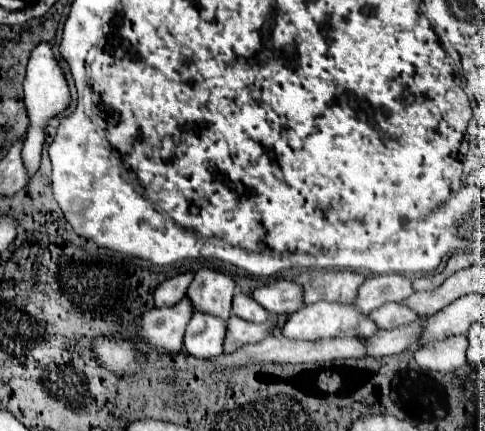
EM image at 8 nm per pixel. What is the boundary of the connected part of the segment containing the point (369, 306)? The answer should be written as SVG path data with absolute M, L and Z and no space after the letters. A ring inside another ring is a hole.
M384 274L384 276L370 276L358 290L356 308L360 312L370 314L374 308L380 308L388 302L402 302L406 296L414 292L410 276L404 274Z

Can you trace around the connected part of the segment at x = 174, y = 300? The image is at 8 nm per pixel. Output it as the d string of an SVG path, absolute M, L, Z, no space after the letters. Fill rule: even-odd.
M184 272L184 274L176 274L176 276L164 280L156 288L156 292L154 292L156 306L162 308L162 306L174 306L174 304L178 304L184 298L184 294L186 294L192 278L194 278L192 272Z

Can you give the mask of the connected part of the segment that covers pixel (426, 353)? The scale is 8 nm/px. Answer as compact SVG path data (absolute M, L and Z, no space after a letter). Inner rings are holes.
M450 336L446 340L434 340L430 344L422 344L414 354L414 360L426 368L436 372L452 372L466 362L466 336Z

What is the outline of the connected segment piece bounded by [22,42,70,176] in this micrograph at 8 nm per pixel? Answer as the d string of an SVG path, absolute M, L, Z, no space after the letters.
M42 42L38 44L38 48L34 48L32 56L30 56L30 62L28 62L28 70L26 70L26 78L24 78L24 102L26 102L26 108L28 108L28 116L30 116L30 130L28 130L28 138L24 142L24 148L22 148L22 158L26 162L26 168L30 172L30 176L38 170L40 166L40 152L42 152L42 146L44 146L44 128L46 128L46 122L56 116L56 114L62 114L70 102L70 92L68 92L68 84L62 76L62 70L58 66L58 60L56 60L56 54L54 54L54 48L52 44L48 42Z

